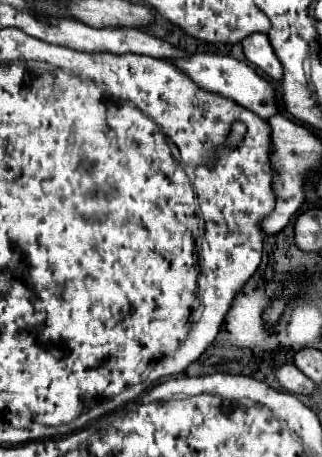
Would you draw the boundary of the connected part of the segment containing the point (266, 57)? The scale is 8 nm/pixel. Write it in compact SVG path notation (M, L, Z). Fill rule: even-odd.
M253 33L247 39L241 41L245 57L259 67L263 73L267 73L271 79L281 81L283 79L283 65L275 57L275 49L269 43L269 37L265 33Z

